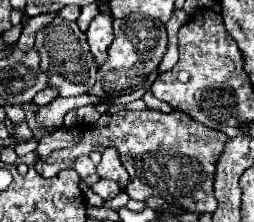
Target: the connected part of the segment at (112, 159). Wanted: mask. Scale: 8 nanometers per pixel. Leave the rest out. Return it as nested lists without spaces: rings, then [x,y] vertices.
[[[107,148],[107,150],[101,152],[101,156],[103,156],[103,158],[101,158],[99,166],[97,166],[97,174],[99,174],[101,178],[111,178],[111,180],[119,182],[121,186],[127,186],[129,174],[127,174],[127,170],[125,170],[123,164],[121,164],[119,152],[117,152],[115,148]]]

